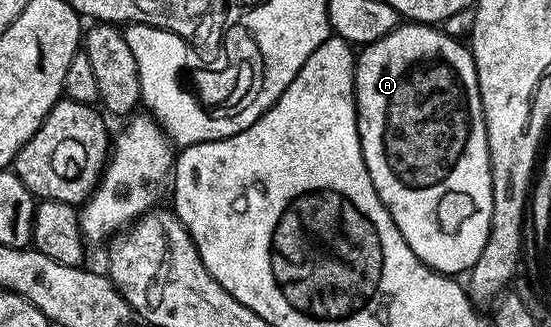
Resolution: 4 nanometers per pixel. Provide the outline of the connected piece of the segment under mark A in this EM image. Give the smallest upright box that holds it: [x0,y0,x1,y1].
[356,23,494,275]

